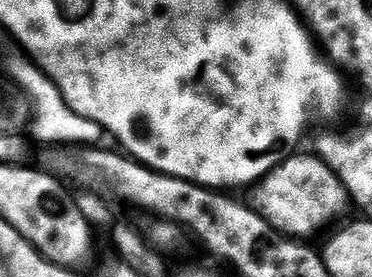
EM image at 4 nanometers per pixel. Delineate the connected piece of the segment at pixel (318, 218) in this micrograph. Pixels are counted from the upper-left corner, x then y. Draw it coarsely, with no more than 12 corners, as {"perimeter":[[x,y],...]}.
{"perimeter":[[285,157],[255,183],[256,213],[285,236],[326,225],[345,197],[320,157]]}

